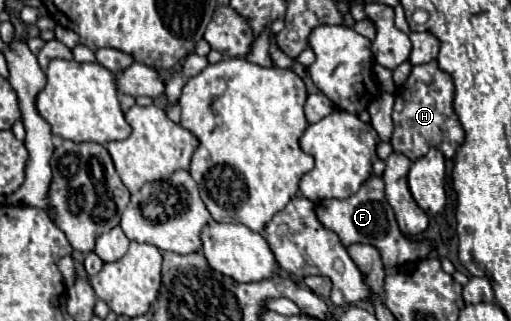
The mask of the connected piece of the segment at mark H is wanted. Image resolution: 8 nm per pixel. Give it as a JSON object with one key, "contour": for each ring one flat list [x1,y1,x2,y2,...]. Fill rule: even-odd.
{"contour":[[435,60,413,66,409,78,397,88,393,122,395,130,391,136,391,146,395,152,409,156,409,160,417,160,425,156,429,148,441,148,445,158,455,158,465,134,453,112,453,78,443,72]]}

